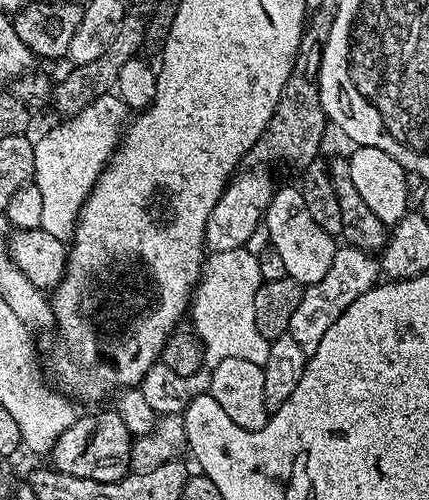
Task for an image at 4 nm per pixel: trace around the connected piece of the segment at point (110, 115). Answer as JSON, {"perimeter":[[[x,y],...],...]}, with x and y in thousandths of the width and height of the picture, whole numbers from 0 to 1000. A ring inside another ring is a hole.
{"perimeter":[[[242,188],[231,192],[231,200],[203,208],[203,216],[142,240],[135,252],[119,254],[96,278],[89,274],[79,282],[75,362],[100,392],[96,458],[119,464],[119,472],[145,480],[168,478],[193,408],[287,274],[287,254],[296,244],[291,228],[296,214],[280,188]]]}

